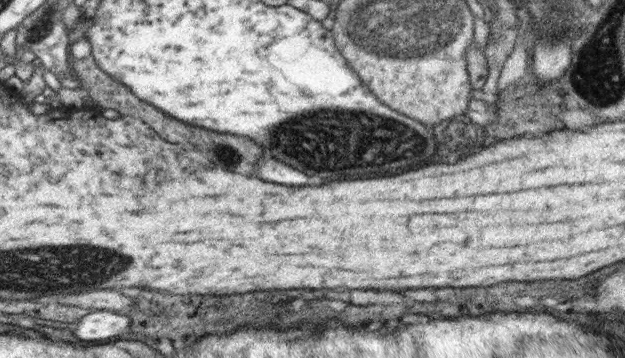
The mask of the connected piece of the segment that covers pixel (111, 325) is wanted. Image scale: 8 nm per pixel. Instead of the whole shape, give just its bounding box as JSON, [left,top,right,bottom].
[74,312,130,342]

